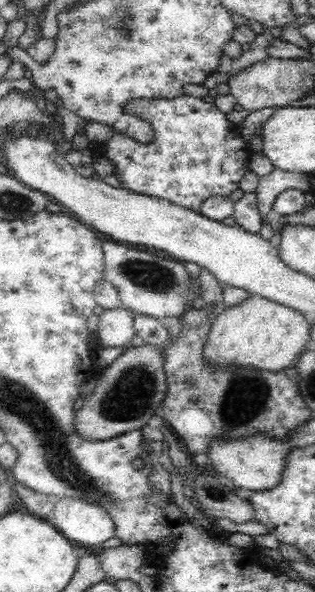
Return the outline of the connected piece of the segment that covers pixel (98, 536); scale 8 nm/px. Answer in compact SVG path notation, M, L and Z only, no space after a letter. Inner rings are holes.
M61 499L50 518L54 528L76 547L93 547L112 537L114 525L104 509L77 499Z

